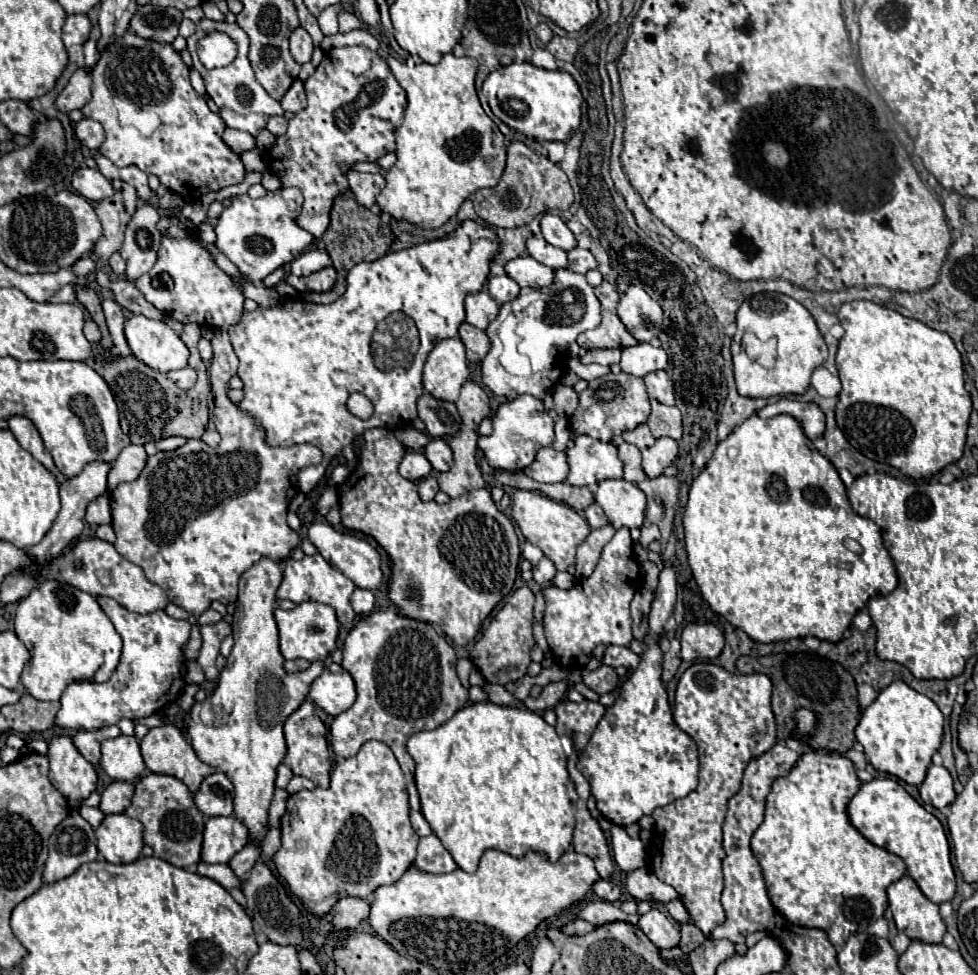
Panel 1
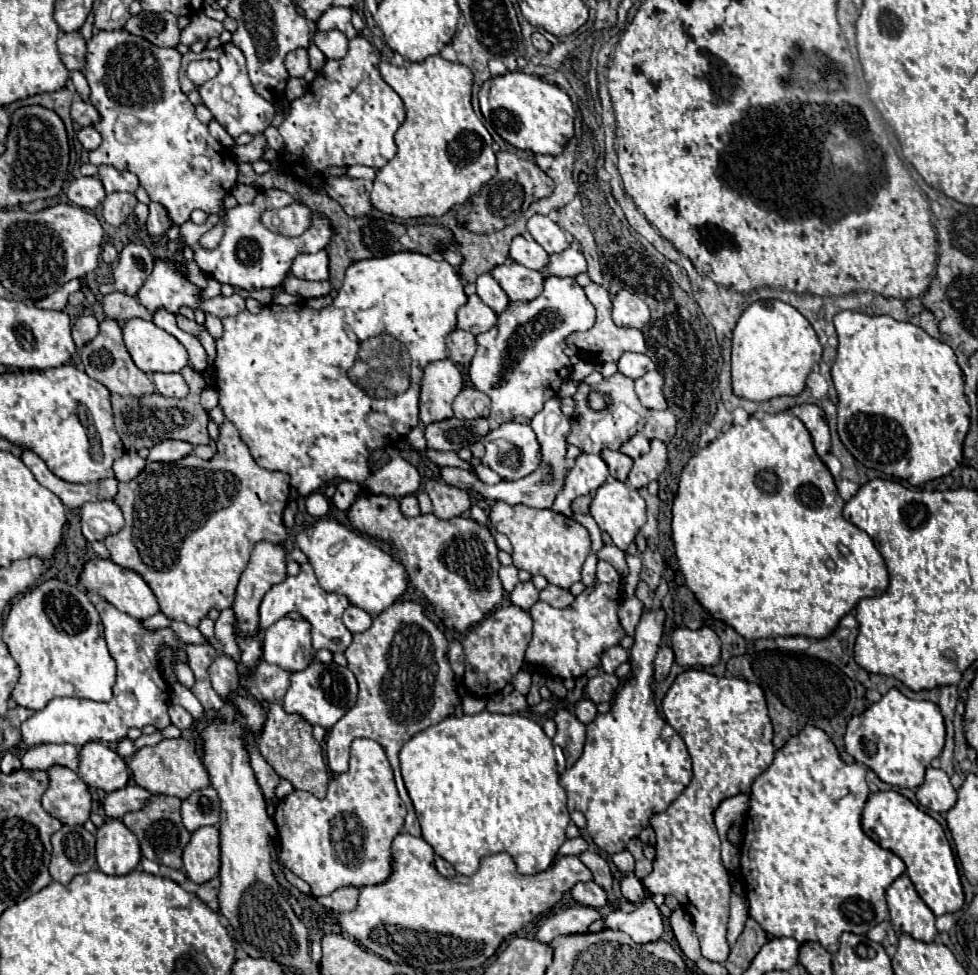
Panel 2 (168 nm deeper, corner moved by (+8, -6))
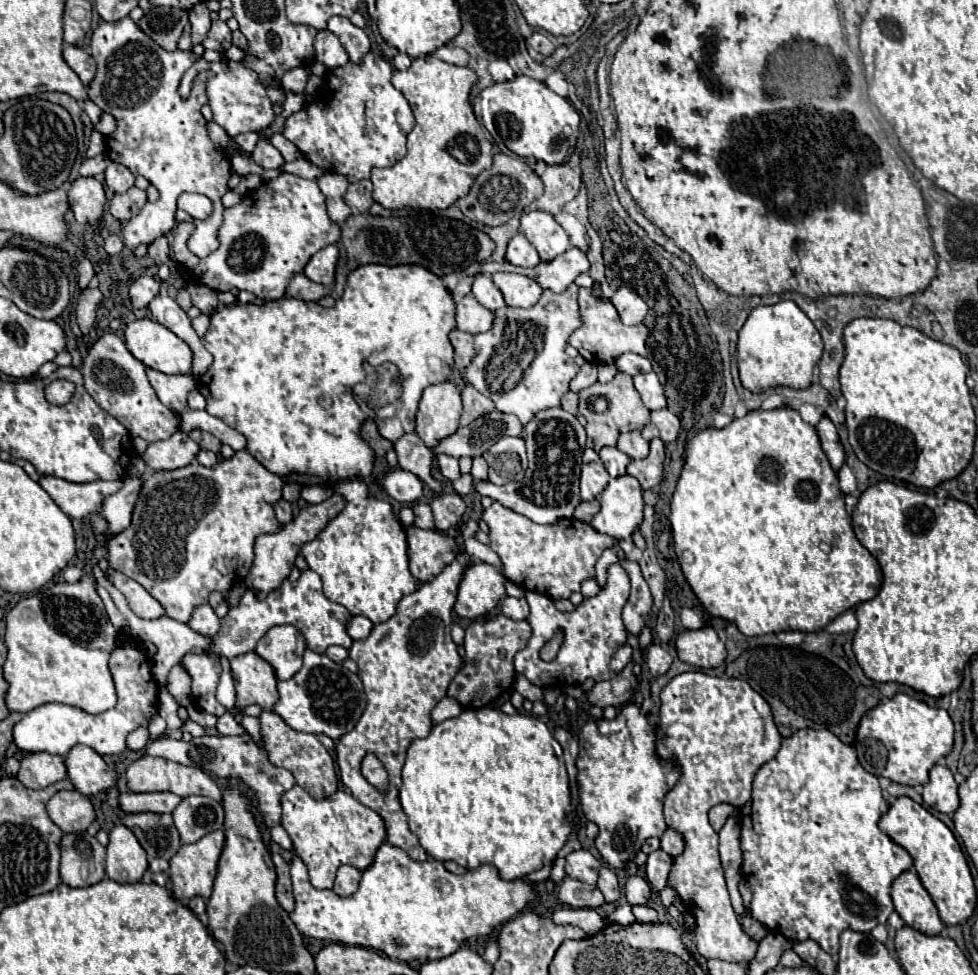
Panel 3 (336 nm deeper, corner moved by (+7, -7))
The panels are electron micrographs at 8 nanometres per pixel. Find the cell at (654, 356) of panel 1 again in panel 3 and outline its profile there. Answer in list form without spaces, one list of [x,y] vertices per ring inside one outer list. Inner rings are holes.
[[[633,352],[621,354],[615,364],[617,364],[619,372],[625,372],[629,376],[637,376],[641,372],[651,372],[651,362],[639,354],[633,354]]]

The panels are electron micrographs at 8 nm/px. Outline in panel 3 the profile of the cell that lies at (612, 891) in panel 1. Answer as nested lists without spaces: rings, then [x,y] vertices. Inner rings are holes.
[[[563,878],[559,886],[559,898],[571,908],[599,908],[605,902],[603,894],[595,890],[595,886],[571,878]]]

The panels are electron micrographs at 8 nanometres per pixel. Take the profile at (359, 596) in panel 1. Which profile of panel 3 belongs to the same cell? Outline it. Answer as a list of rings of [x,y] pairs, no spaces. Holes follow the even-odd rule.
[[[351,616],[349,624],[347,624],[347,632],[353,640],[365,640],[371,632],[373,624],[365,618],[365,616]]]

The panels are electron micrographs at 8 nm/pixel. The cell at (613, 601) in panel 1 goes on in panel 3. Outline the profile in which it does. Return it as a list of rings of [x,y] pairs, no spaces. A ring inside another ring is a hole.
[[[611,564],[607,568],[607,584],[601,588],[601,592],[595,598],[585,598],[573,612],[559,612],[553,606],[553,600],[539,592],[527,592],[525,598],[531,608],[527,622],[533,628],[533,636],[529,644],[515,656],[515,672],[541,686],[555,678],[563,678],[569,684],[583,684],[587,678],[601,682],[613,676],[609,672],[609,660],[613,652],[627,640],[627,630],[621,620],[621,608],[629,598],[629,576],[619,564]],[[559,632],[563,632],[563,642],[559,646],[557,658],[545,662],[539,652]]]

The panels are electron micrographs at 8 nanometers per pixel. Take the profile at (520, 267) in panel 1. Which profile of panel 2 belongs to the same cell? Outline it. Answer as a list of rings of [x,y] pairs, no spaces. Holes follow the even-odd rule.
[[[514,261],[492,269],[492,277],[506,291],[510,301],[532,301],[544,287],[544,275],[540,271],[522,267]]]

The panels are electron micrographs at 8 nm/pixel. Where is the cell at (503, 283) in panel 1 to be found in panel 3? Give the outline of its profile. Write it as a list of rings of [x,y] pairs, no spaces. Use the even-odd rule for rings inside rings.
[[[477,274],[475,282],[473,282],[473,294],[475,298],[489,310],[499,310],[505,308],[505,298],[501,294],[501,290],[493,284],[491,274]]]

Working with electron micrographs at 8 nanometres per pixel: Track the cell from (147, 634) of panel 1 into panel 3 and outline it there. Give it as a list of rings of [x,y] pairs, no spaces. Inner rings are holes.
[[[127,636],[125,640],[121,640],[117,644],[117,648],[111,652],[109,658],[109,668],[115,680],[115,688],[117,688],[117,704],[115,708],[103,712],[103,714],[89,714],[77,706],[69,706],[69,704],[43,704],[31,712],[27,712],[23,716],[21,722],[15,724],[13,728],[13,740],[17,744],[17,748],[25,750],[25,752],[49,752],[49,754],[59,754],[65,756],[75,744],[85,744],[91,746],[93,750],[97,750],[103,756],[113,756],[113,754],[121,754],[125,750],[125,738],[129,732],[141,728],[141,726],[149,726],[149,722],[157,716],[157,684],[153,678],[153,660],[141,650],[141,642],[133,636]]]

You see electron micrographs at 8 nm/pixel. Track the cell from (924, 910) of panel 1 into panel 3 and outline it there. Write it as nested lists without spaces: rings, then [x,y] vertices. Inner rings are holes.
[[[905,870],[891,888],[891,898],[895,904],[895,910],[903,918],[903,922],[911,928],[915,928],[921,934],[937,936],[943,932],[945,924],[941,922],[937,908],[923,888],[919,876],[915,870]]]

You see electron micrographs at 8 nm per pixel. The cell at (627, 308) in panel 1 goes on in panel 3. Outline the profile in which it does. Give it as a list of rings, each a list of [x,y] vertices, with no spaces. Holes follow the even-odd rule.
[[[621,286],[611,296],[611,302],[627,326],[641,324],[647,316],[647,310],[649,310],[647,304],[643,302],[643,298],[639,298],[635,292],[631,292],[631,288],[625,288],[625,286]]]

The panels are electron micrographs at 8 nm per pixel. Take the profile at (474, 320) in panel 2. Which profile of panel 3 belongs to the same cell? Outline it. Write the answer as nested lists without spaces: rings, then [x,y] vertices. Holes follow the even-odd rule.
[[[473,294],[463,296],[457,302],[457,328],[469,334],[487,332],[493,326],[495,314],[477,302]]]

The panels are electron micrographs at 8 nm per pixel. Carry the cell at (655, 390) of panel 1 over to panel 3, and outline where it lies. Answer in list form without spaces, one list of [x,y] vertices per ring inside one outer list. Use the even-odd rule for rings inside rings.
[[[655,372],[637,374],[635,376],[635,388],[637,388],[643,404],[649,410],[661,410],[661,408],[667,407],[664,386],[659,382]]]

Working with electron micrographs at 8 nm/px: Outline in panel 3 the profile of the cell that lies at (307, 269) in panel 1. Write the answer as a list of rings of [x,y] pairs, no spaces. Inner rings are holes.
[[[331,244],[331,246],[325,246],[323,250],[319,250],[305,266],[303,274],[313,280],[313,282],[319,282],[319,284],[325,284],[325,286],[333,286],[333,280],[335,280],[335,264],[337,264],[337,246]]]

